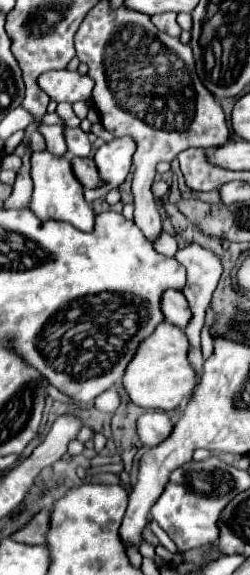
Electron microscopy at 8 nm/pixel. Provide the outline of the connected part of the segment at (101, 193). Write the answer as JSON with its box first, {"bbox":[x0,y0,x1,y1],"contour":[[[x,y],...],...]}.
{"bbox":[84,139,133,202],"contour":[[[113,139],[97,149],[95,165],[105,185],[96,189],[85,189],[84,197],[87,202],[103,199],[109,189],[117,189],[125,181],[132,166],[133,153],[133,139]]]}

